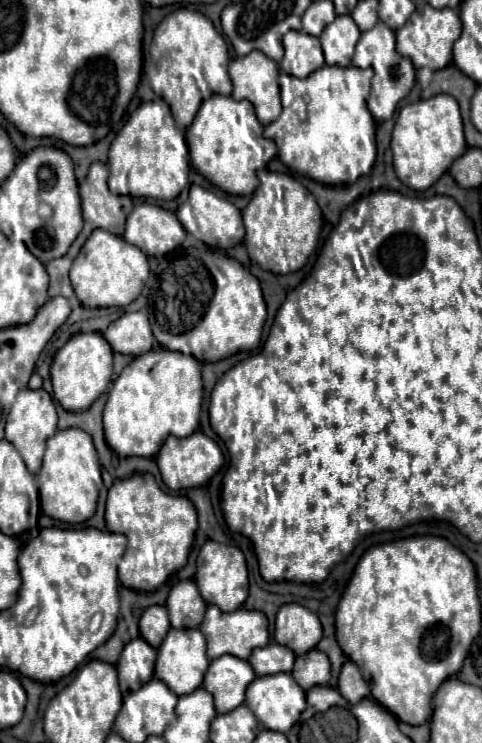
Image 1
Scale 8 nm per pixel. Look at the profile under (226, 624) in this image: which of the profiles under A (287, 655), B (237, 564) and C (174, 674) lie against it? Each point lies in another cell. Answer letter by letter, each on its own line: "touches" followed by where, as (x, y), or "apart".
A: touches (257, 647)
B: touches (223, 610)
C: touches (205, 643)

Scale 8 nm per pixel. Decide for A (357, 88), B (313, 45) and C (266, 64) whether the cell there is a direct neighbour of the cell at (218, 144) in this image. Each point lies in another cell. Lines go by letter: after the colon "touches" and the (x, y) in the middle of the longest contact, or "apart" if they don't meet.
A: touches (270, 139)
B: apart
C: touches (252, 106)

